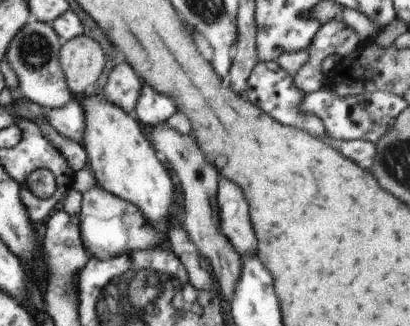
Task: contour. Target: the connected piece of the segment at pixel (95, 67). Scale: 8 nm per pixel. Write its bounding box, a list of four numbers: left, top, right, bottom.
[59,36,103,94]

